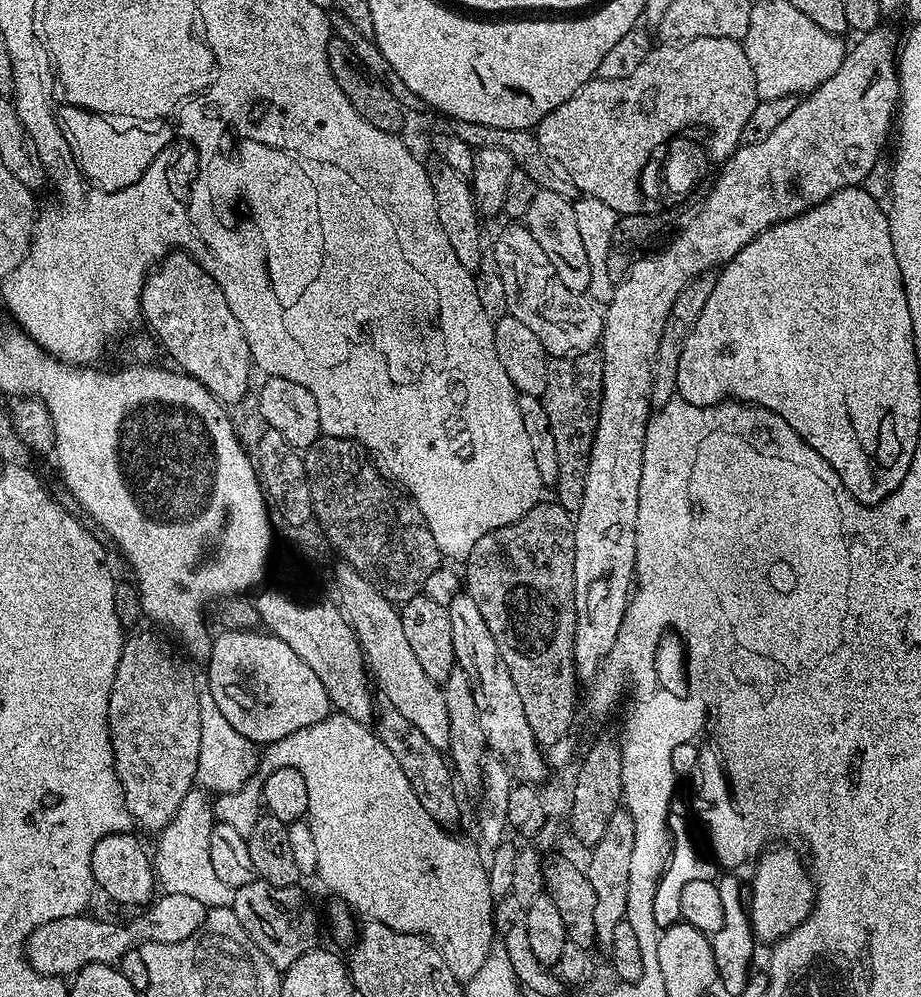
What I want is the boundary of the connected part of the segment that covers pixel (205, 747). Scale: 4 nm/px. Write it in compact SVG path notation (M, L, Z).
M207 691L202 696L200 717L202 718L202 746L198 750L196 784L212 794L238 790L261 767L262 756L258 746L250 738L238 734L238 730L234 730L234 726L226 722L222 710L218 710L218 702L214 702L214 694Z

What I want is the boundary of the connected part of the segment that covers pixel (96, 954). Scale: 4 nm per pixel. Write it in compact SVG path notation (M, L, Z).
M164 892L157 895L141 911L145 912L134 917L128 925L111 924L113 921L108 918L95 920L89 914L58 918L38 926L28 935L26 959L38 974L68 978L91 964L115 965L133 945L182 942L204 927L208 910L208 906L189 895Z

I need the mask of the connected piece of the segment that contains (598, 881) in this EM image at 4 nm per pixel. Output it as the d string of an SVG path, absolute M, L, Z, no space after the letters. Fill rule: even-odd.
M621 806L610 818L602 838L591 845L592 857L586 863L586 875L590 886L594 886L594 934L596 944L611 949L614 930L618 922L625 920L626 890L630 887L630 858L634 854L634 818L627 808Z

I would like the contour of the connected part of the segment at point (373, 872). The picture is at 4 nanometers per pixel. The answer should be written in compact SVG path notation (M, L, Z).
M329 714L322 722L278 738L278 742L263 749L262 756L265 761L273 760L273 765L298 770L306 778L306 821L318 850L318 879L337 892L336 896L353 913L361 912L365 921L373 920L399 932L418 932L431 940L457 980L475 981L492 952L492 939L498 936L488 872L466 841L451 836L449 829L441 828L422 810L414 786L410 786L402 766L398 766L394 754L386 750L375 731L349 716Z

